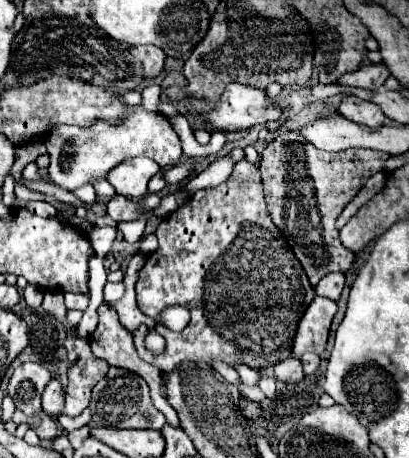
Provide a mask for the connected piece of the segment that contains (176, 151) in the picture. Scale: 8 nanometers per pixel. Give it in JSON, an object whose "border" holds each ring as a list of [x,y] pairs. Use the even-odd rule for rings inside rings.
{"border":[[[143,105],[127,107],[121,123],[93,121],[89,127],[61,125],[55,133],[45,137],[45,147],[51,153],[49,177],[55,185],[75,191],[77,187],[91,183],[93,179],[107,179],[107,173],[129,157],[151,157],[161,169],[181,163],[181,141],[169,119],[161,113],[151,113]]]}

